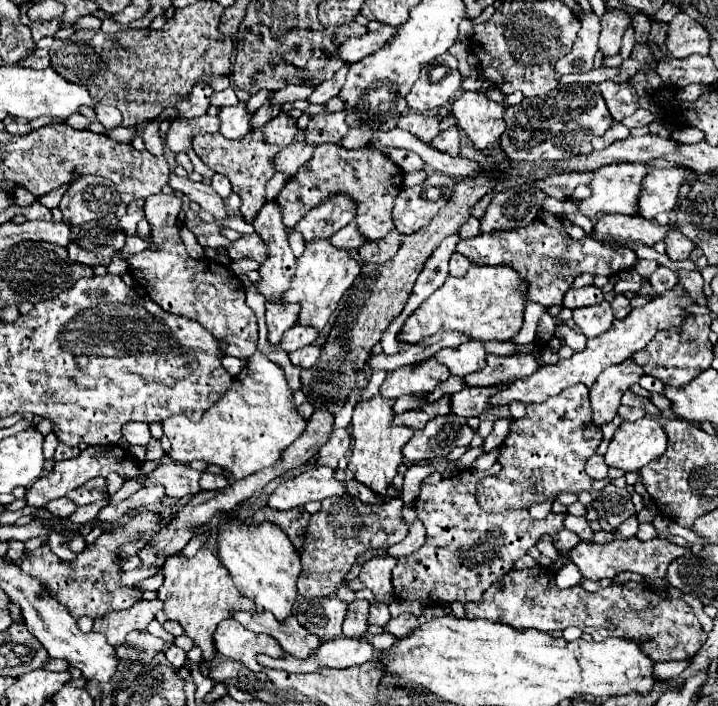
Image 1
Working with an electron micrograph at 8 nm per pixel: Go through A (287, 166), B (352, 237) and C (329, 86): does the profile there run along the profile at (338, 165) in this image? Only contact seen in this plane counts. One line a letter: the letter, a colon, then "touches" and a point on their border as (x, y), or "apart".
A: touches (305, 162)
B: touches (361, 231)
C: apart

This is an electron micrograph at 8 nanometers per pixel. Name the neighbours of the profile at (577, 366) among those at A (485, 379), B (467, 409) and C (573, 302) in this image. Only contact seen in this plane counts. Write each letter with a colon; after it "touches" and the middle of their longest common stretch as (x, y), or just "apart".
A: touches (524, 376)
B: touches (495, 394)
C: apart

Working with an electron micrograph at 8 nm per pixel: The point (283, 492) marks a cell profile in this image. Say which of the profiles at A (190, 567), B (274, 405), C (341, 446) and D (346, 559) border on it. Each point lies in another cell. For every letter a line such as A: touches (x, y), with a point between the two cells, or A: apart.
A: apart
B: apart
C: touches (326, 466)
D: touches (334, 496)

